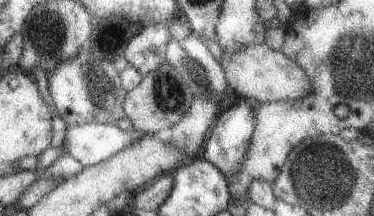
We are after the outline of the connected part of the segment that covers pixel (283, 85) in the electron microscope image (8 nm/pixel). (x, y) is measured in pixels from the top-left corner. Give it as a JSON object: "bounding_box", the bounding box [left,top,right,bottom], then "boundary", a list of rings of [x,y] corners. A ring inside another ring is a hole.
{"bounding_box":[220,44,310,102],"boundary":[[[242,44],[234,52],[222,51],[220,56],[226,84],[237,92],[239,97],[252,99],[258,102],[294,102],[300,98],[306,98],[310,94],[310,82],[299,66],[286,58],[282,51],[270,49],[262,44]]]}

